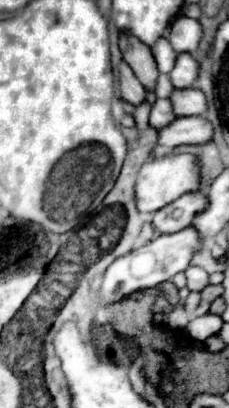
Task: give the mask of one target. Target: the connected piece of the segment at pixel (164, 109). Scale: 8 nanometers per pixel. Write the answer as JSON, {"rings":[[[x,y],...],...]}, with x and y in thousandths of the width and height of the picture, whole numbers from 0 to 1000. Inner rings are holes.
{"rings":[[[681,240],[672,255],[664,255],[664,275],[655,275],[655,309],[699,319],[716,304],[734,304],[734,294],[760,294],[760,275],[751,275],[751,260],[734,255],[734,245],[707,245],[707,240]]]}

